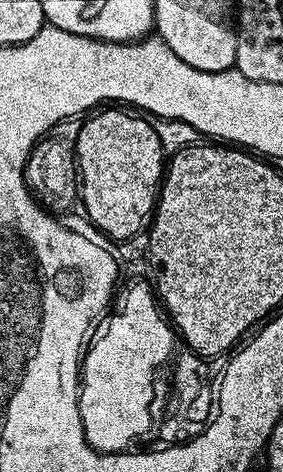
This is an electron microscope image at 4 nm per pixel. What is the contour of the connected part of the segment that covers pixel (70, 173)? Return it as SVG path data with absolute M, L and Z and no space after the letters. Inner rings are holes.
M86 106L72 109L72 115L57 118L51 126L34 132L31 145L28 148L28 168L26 176L30 176L30 182L26 190L30 196L54 218L66 218L60 220L64 224L80 224L88 218L81 195L78 193L78 173L76 162L76 137L79 134L81 123L87 121L91 109Z

